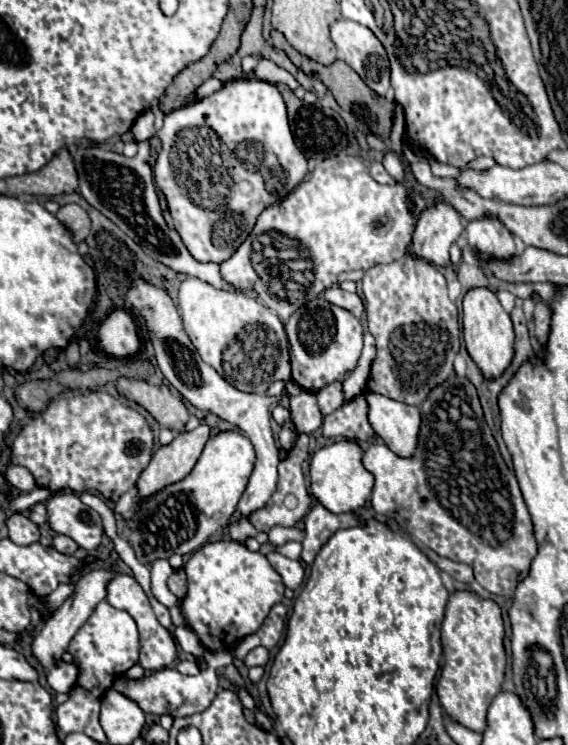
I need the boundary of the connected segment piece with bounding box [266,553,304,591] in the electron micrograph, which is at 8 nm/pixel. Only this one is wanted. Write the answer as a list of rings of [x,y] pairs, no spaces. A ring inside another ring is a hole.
[[[268,553],[266,557],[268,557],[270,565],[274,567],[274,571],[282,577],[282,581],[284,581],[284,585],[288,589],[294,591],[294,589],[298,589],[302,585],[304,569],[302,569],[300,561],[292,561],[292,559],[288,559],[288,557],[280,555],[280,553]]]

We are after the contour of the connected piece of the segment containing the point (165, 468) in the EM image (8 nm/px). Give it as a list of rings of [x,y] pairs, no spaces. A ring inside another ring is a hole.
[[[202,423],[194,431],[182,431],[172,443],[160,447],[136,483],[140,497],[150,497],[166,485],[184,479],[202,455],[206,441],[212,437],[210,431],[212,427]]]

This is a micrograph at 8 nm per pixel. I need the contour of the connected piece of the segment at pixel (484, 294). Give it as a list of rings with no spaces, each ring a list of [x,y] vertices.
[[[472,289],[464,297],[464,311],[462,311],[462,325],[464,325],[464,341],[466,349],[480,369],[484,379],[500,377],[514,359],[514,329],[510,315],[502,309],[496,293],[490,289]]]

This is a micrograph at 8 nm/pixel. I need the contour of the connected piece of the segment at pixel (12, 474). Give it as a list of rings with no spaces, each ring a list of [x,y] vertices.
[[[8,465],[6,481],[8,481],[12,487],[20,489],[20,491],[32,491],[32,489],[36,487],[32,473],[30,473],[26,467],[20,467],[20,465]]]

